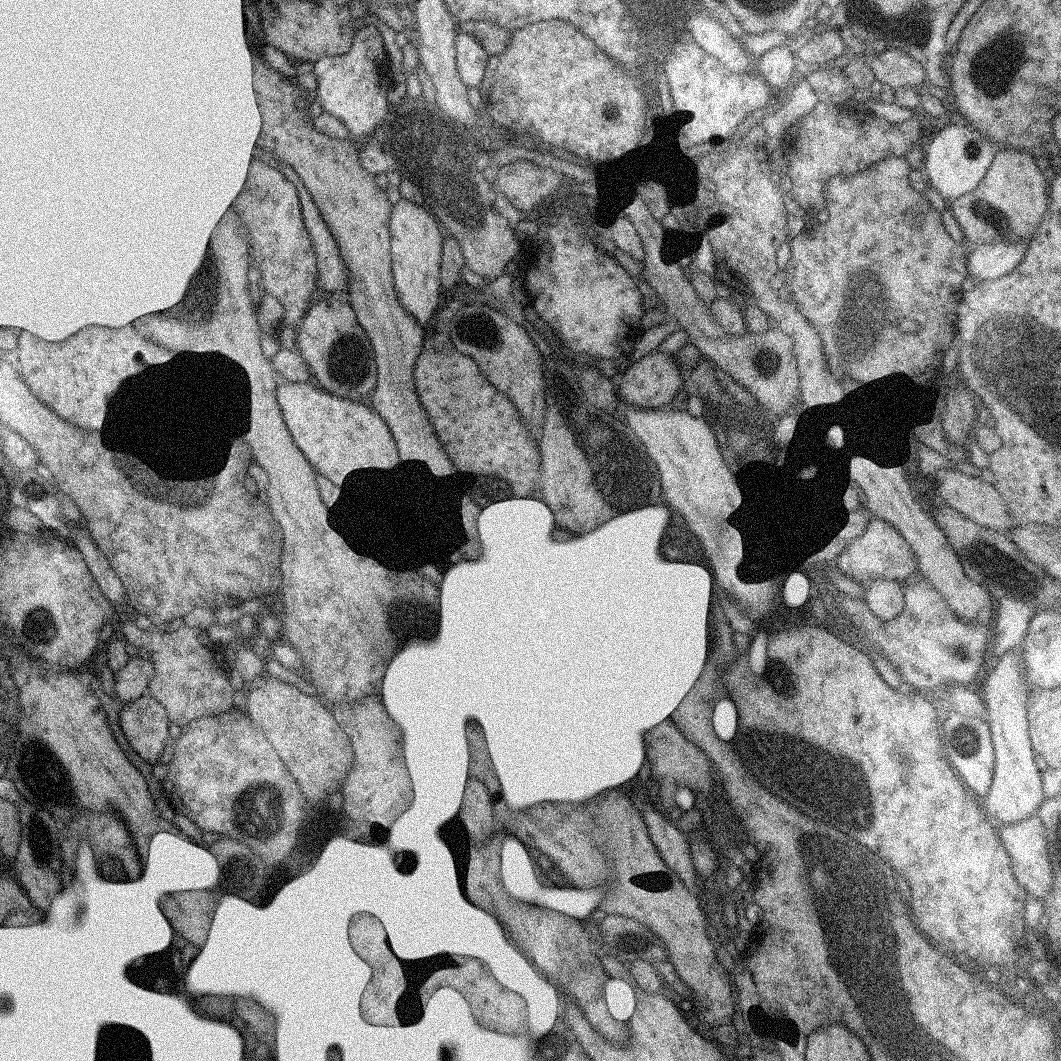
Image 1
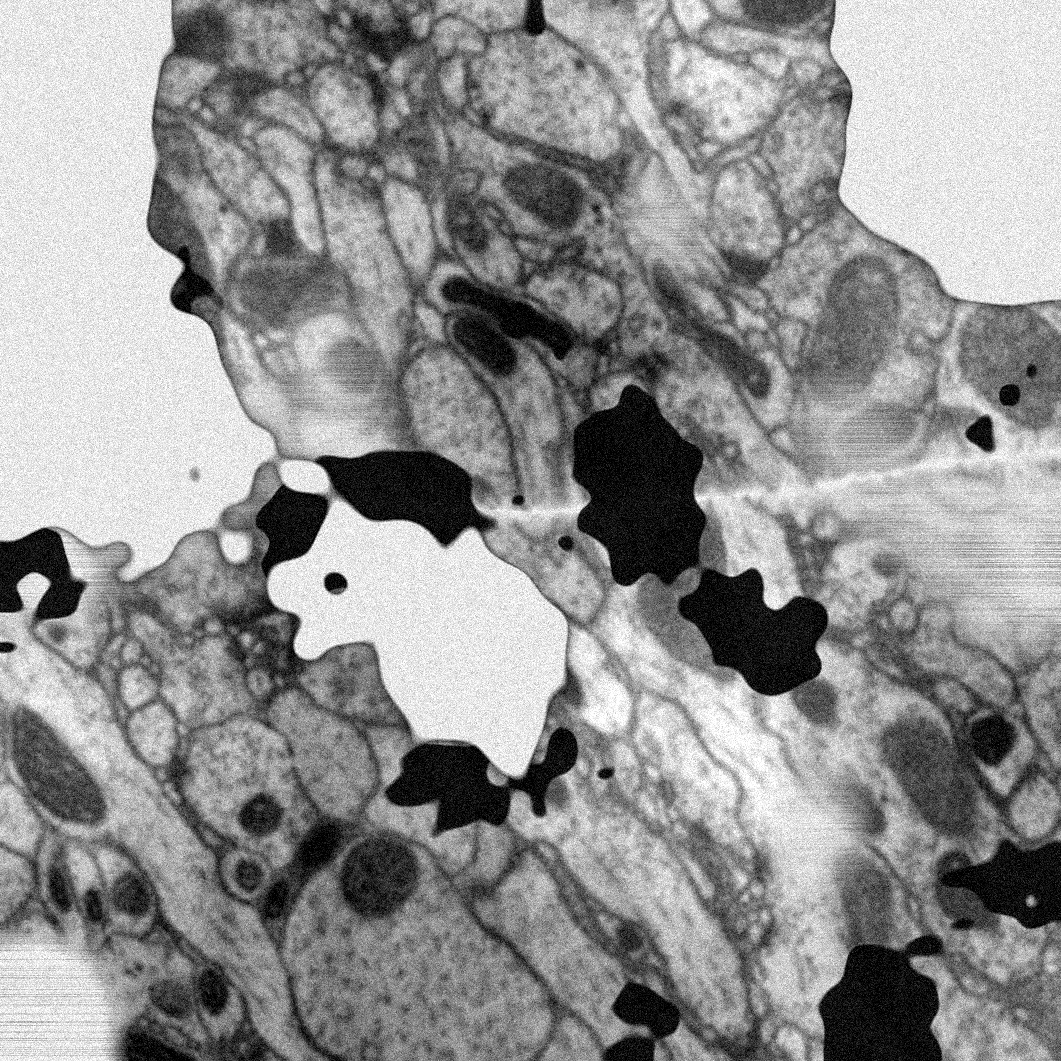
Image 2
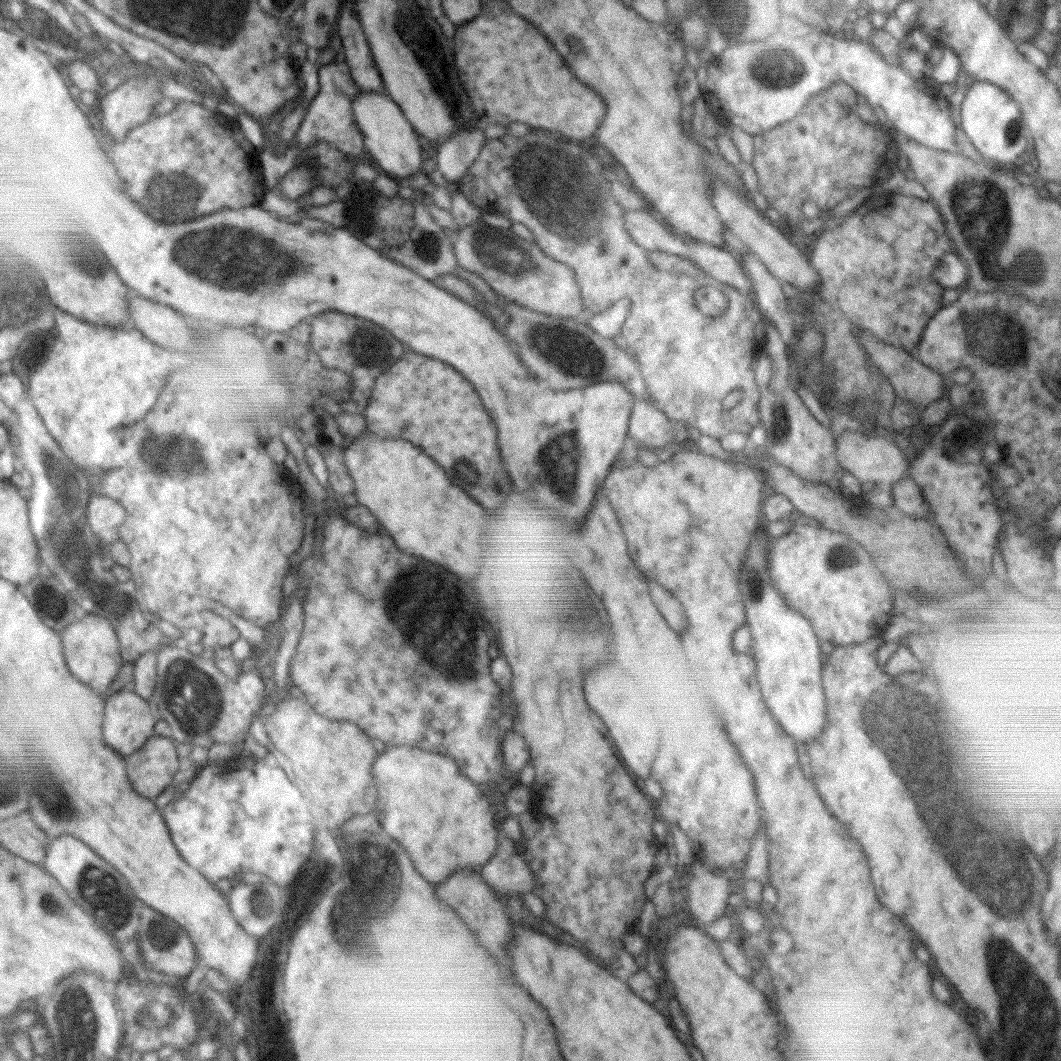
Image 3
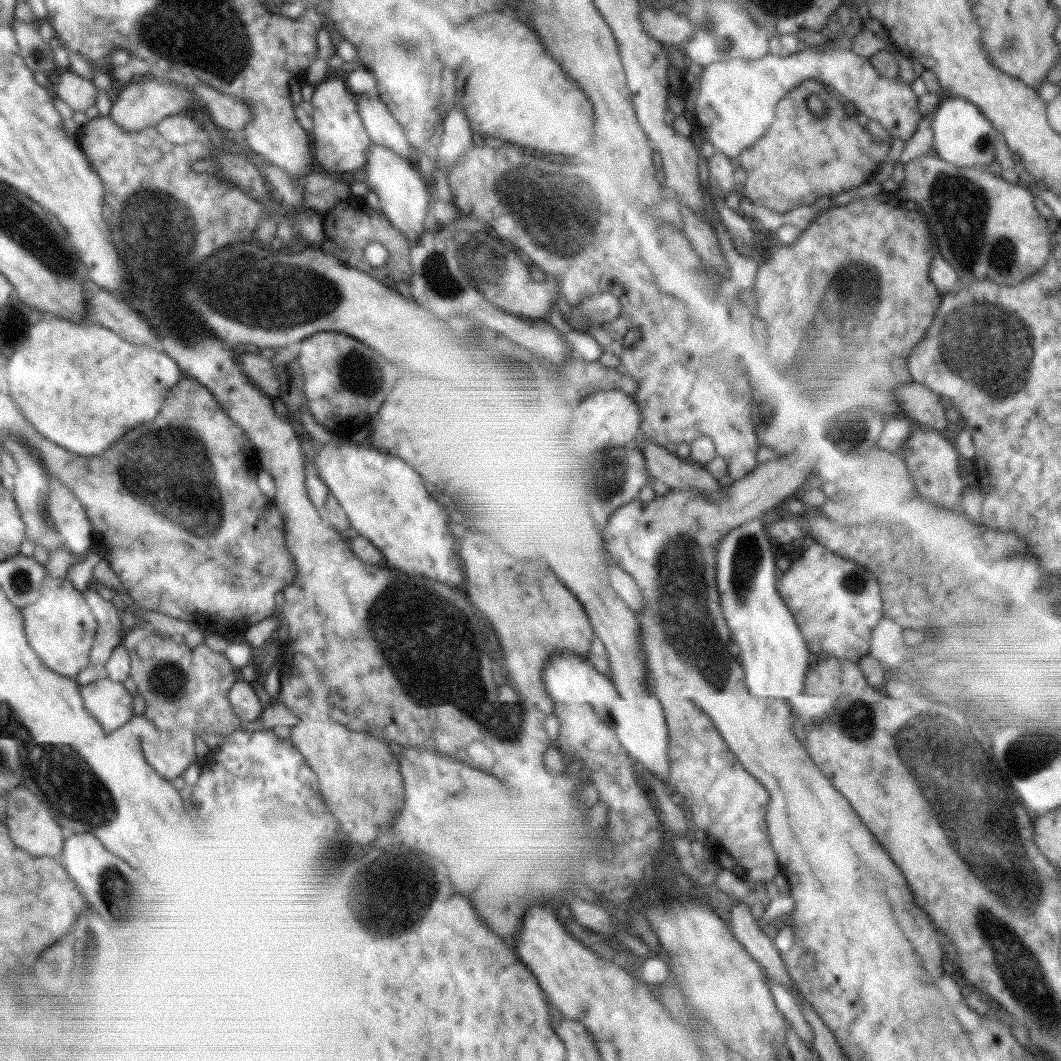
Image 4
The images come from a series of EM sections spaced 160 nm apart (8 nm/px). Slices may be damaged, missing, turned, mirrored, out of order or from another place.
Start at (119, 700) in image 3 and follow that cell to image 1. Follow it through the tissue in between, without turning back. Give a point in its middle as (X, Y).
(138, 674)

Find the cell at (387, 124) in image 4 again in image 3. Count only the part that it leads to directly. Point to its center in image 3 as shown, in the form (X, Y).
(361, 61)

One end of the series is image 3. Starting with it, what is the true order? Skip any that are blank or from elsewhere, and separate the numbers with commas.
3, 4, 2, 1

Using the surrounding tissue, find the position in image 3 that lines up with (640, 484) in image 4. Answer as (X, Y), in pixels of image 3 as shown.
(642, 459)

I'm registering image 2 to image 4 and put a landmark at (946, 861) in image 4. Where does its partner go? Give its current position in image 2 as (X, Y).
(929, 854)

